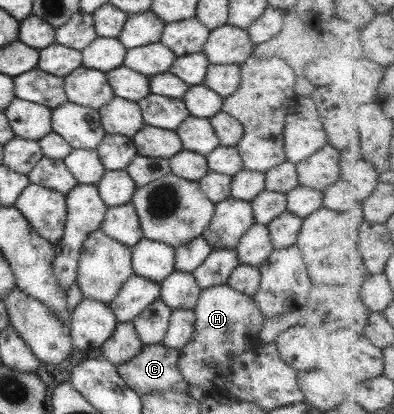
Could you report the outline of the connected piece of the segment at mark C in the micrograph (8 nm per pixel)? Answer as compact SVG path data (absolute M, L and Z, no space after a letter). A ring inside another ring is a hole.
M162 343L144 346L140 354L116 365L118 375L138 397L161 391L187 393L188 384L177 368L178 350L166 348Z

